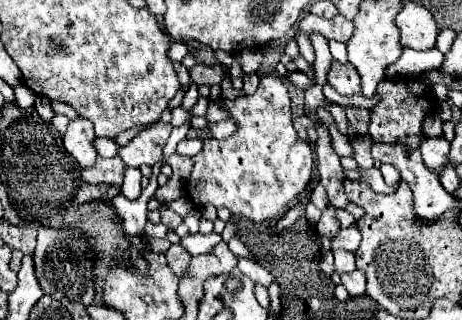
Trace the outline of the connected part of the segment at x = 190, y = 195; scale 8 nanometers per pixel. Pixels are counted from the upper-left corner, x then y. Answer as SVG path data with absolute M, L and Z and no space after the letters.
M276 75L260 79L256 93L242 95L234 101L222 99L222 109L230 113L238 129L232 137L216 141L206 139L198 155L194 155L192 173L184 185L184 195L194 207L214 205L226 207L252 223L268 223L280 219L298 195L308 187L314 155L308 143L300 141L292 127L290 97L284 81Z

